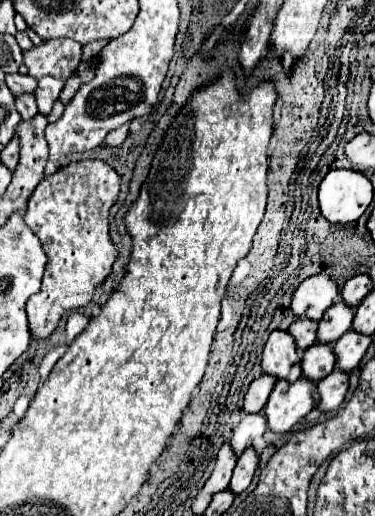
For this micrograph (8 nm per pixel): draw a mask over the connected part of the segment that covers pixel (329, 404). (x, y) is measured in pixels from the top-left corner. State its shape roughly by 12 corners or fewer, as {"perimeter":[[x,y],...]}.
{"perimeter":[[334,369],[318,381],[318,409],[338,409],[348,391],[348,375]]}

